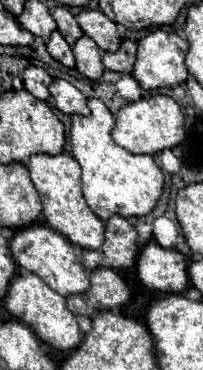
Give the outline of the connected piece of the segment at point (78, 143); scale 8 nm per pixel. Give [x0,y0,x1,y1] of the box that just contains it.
[70,98,164,220]

